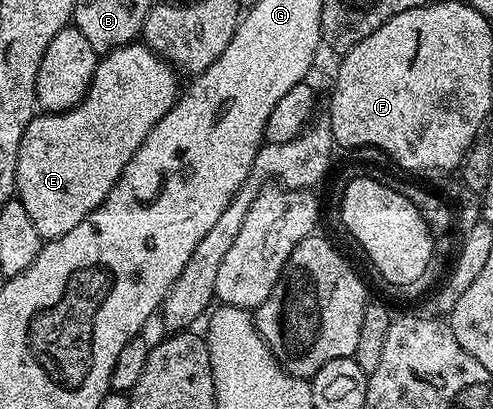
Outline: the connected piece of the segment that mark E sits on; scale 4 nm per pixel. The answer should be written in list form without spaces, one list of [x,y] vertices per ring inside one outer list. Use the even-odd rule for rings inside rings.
[[[124,44],[99,57],[96,76],[80,103],[67,108],[65,112],[37,114],[30,126],[26,126],[22,146],[18,146],[16,196],[22,206],[26,206],[26,214],[30,214],[30,222],[34,222],[34,230],[38,230],[40,237],[50,241],[62,234],[70,234],[78,222],[103,204],[122,170],[126,170],[130,158],[134,158],[138,146],[142,146],[146,134],[150,134],[153,126],[175,106],[178,99],[176,79],[176,69],[147,44]]]

